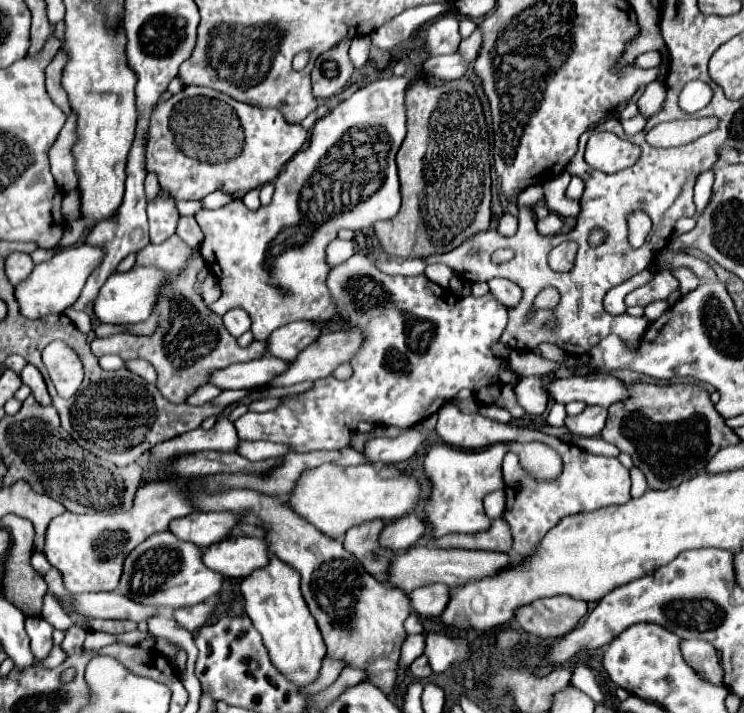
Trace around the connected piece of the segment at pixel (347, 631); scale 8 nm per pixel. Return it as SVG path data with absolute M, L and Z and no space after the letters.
M223 489L221 493L193 497L193 507L203 513L237 513L241 523L263 527L269 549L301 573L301 593L321 629L327 655L343 659L351 667L365 669L369 673L367 681L377 685L383 693L393 689L401 643L407 637L403 621L411 613L403 591L391 589L371 577L357 557L345 553L341 541L317 531L303 517L285 507L281 497L261 495L251 489Z

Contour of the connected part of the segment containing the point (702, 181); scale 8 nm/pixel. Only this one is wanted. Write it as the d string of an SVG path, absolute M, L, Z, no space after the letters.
M703 171L697 177L697 183L695 183L695 205L697 205L697 211L703 211L703 205L709 203L711 185L713 185L713 173Z

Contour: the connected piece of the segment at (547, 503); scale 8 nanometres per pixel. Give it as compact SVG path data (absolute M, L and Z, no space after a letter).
M549 435L549 447L555 449L563 459L563 471L553 481L533 481L525 469L519 465L517 453L509 453L509 465L503 465L505 477L505 493L507 493L507 509L503 519L509 523L513 533L513 553L529 555L541 537L559 523L559 519L581 513L595 511L607 505L623 505L631 499L629 495L629 469L625 469L615 457L601 457L587 453L575 445L557 441L557 437Z

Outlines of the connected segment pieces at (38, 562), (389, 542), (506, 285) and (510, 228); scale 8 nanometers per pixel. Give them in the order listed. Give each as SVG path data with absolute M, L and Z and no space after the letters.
M33 553L33 557L31 557L31 567L35 569L35 573L39 573L41 577L45 577L45 573L51 569L51 565L49 565L49 561L45 559L45 555L43 553Z
M405 515L397 521L389 521L379 535L379 545L387 551L409 549L425 531L425 523L415 515Z
M491 279L489 281L489 291L505 307L515 307L521 301L521 289L509 279Z
M505 213L497 223L497 233L501 233L503 237L509 237L509 235L515 235L515 231L517 231L517 217Z

